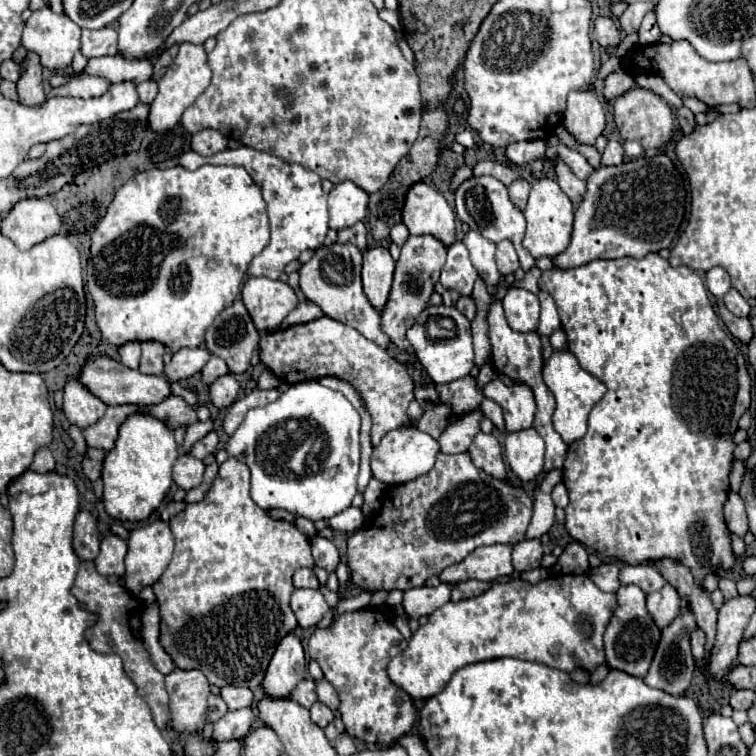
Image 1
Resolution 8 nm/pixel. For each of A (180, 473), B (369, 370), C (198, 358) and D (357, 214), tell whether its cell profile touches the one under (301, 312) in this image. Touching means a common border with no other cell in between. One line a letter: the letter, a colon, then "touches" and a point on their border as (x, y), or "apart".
A: apart
B: touches (301, 322)
C: apart
D: apart

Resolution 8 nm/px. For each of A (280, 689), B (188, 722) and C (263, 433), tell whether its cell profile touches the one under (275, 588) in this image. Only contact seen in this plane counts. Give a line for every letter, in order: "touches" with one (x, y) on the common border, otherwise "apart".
A: touches (273, 655)
B: touches (199, 670)
C: touches (250, 482)

